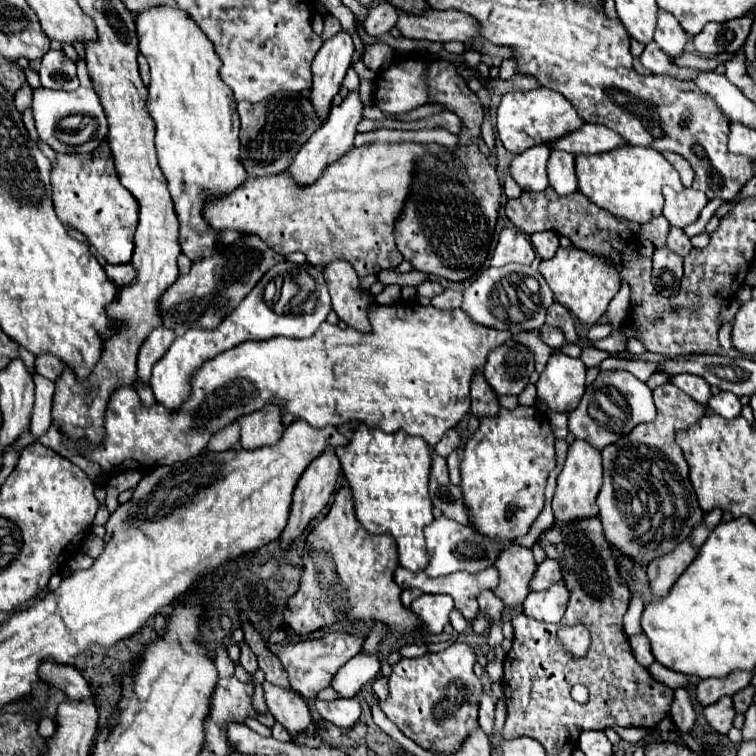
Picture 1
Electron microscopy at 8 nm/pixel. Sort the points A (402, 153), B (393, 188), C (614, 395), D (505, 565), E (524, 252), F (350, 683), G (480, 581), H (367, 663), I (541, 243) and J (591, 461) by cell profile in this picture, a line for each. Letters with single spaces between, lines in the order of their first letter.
A B
C
D
E
F H
G
I
J

